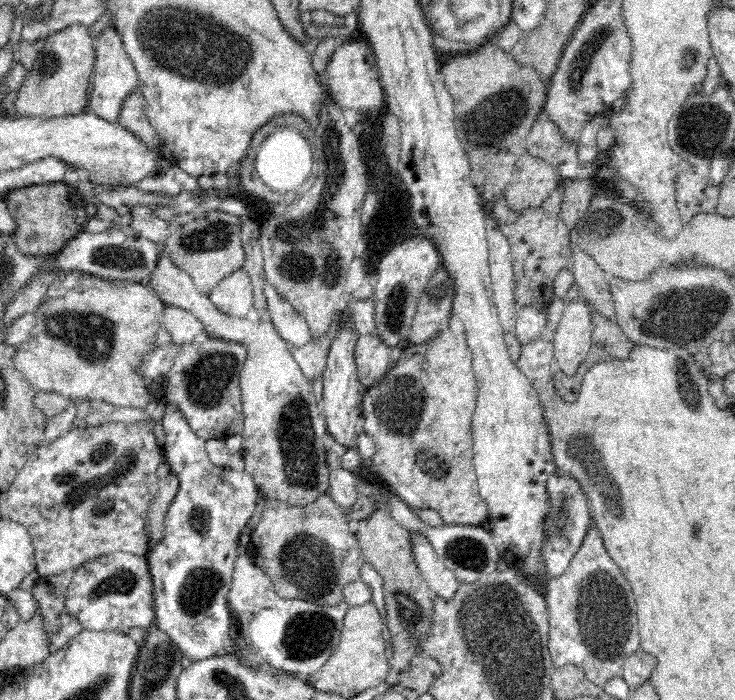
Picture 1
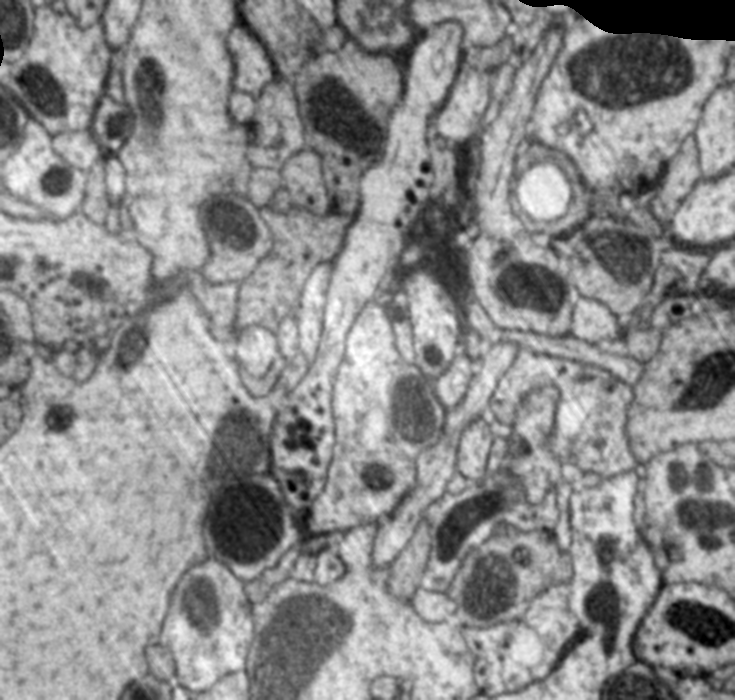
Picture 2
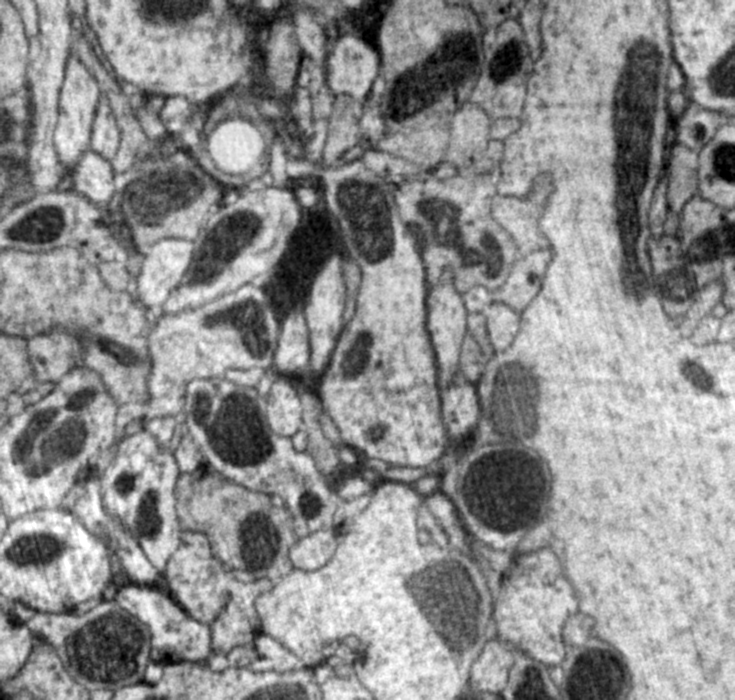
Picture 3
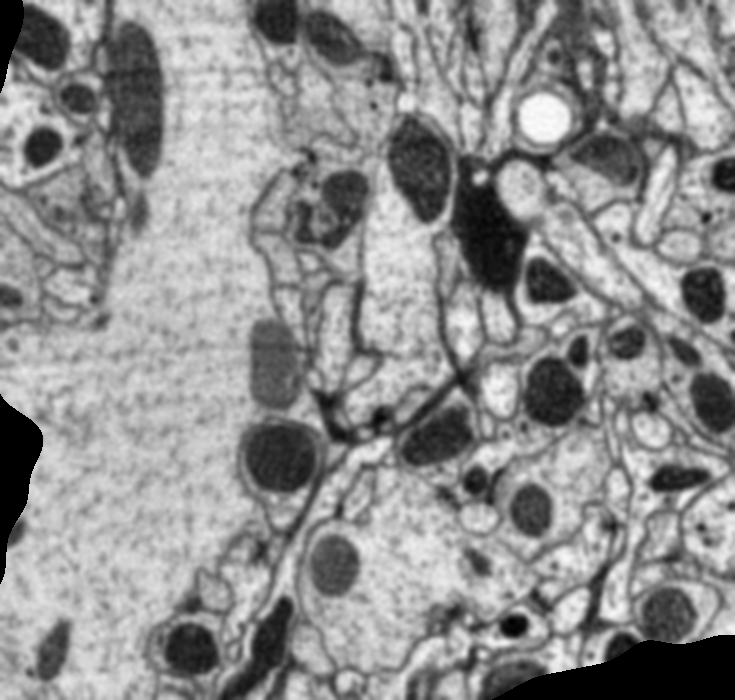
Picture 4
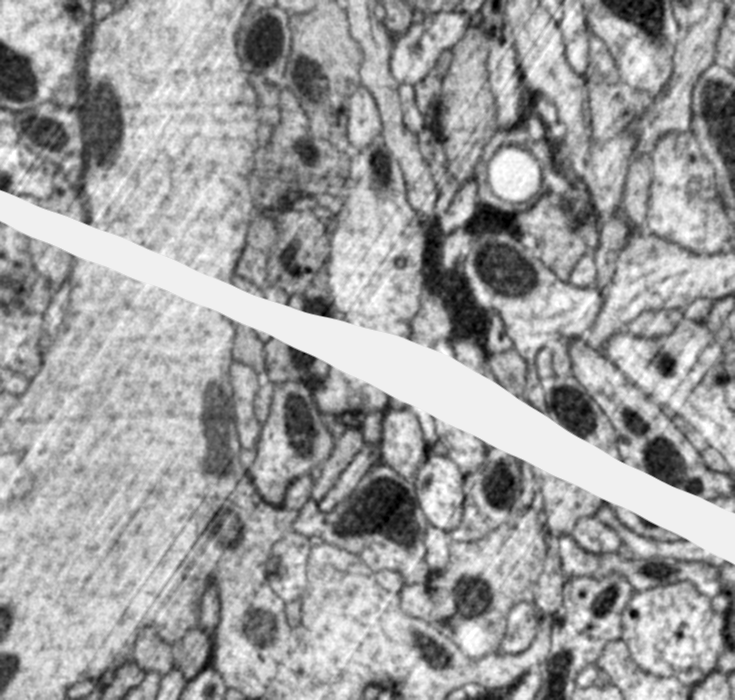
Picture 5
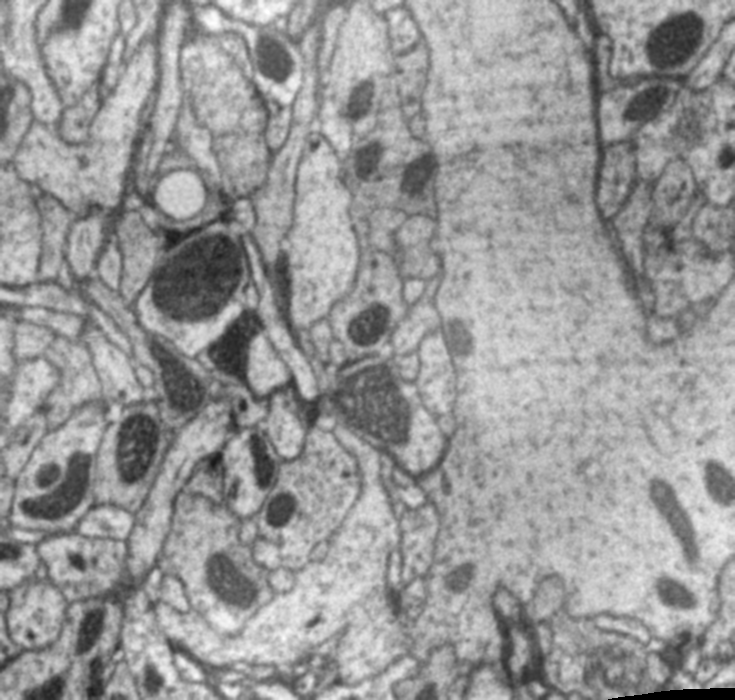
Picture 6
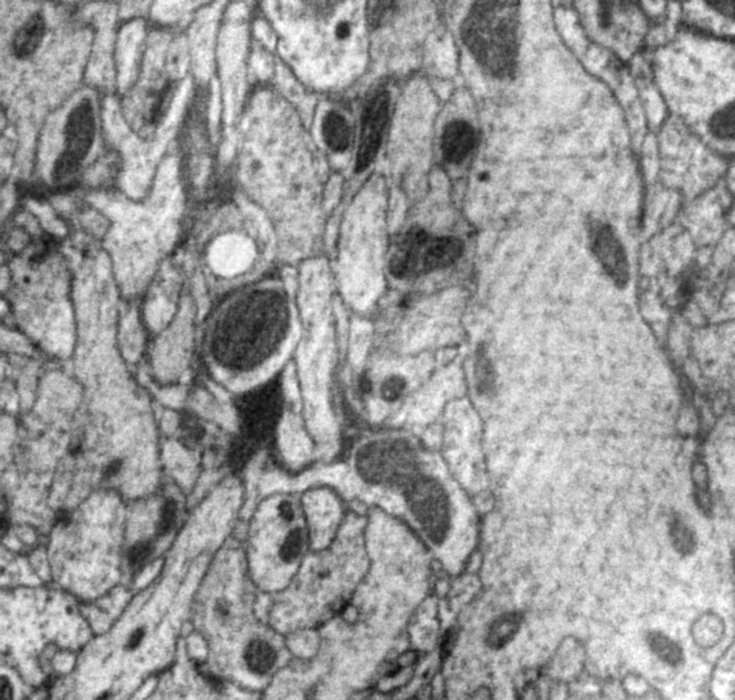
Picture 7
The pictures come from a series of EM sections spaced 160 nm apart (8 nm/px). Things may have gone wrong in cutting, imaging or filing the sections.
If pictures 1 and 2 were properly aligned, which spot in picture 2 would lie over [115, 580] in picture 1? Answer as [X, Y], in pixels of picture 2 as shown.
[681, 607]

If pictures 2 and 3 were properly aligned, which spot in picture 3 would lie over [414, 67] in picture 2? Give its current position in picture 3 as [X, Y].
[376, 13]

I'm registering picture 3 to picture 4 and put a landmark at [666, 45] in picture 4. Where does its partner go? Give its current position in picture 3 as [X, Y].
[109, 89]

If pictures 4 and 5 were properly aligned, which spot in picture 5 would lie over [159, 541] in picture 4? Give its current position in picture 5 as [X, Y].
[89, 599]

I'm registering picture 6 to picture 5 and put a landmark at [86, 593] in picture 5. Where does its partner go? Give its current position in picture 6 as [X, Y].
[615, 535]

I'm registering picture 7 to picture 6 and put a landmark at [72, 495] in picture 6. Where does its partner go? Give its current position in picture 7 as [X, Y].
[105, 533]

